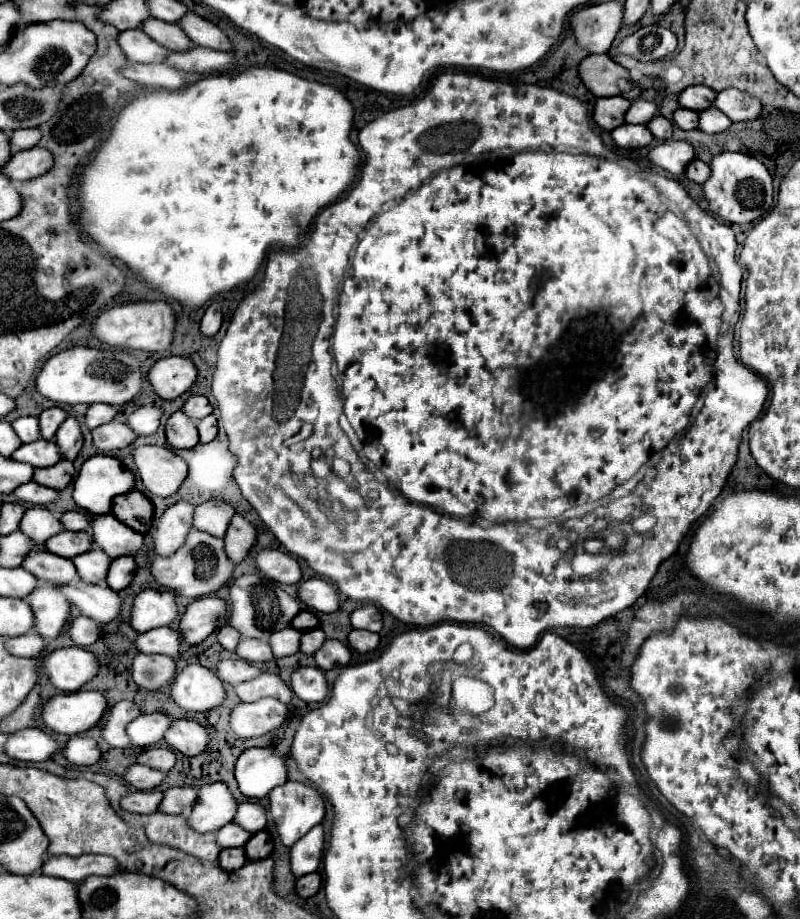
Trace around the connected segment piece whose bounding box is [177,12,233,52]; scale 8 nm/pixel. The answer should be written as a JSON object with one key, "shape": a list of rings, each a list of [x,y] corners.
{"shape":[[[189,12],[181,22],[177,22],[181,26],[181,30],[185,30],[185,34],[203,48],[211,48],[211,50],[221,50],[221,52],[233,52],[233,44],[231,40],[225,36],[225,32],[215,26],[213,22]]]}

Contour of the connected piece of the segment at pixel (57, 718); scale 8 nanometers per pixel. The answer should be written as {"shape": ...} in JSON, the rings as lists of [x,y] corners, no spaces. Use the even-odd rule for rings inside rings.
{"shape":[[[79,690],[51,698],[45,704],[41,718],[53,732],[75,736],[91,730],[103,718],[105,710],[107,698],[101,692]]]}

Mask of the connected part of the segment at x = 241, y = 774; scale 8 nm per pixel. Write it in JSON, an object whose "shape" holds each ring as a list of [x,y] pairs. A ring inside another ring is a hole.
{"shape":[[[249,748],[235,766],[239,790],[249,798],[263,798],[287,780],[287,766],[275,748]]]}

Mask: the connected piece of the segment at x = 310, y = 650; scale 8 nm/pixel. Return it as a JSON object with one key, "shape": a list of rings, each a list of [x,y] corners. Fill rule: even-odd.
{"shape":[[[317,628],[317,630],[307,630],[307,632],[303,632],[301,648],[299,648],[299,650],[301,650],[303,654],[315,654],[315,650],[319,650],[325,640],[327,640],[327,636],[325,636],[325,632],[323,632],[321,628]]]}

